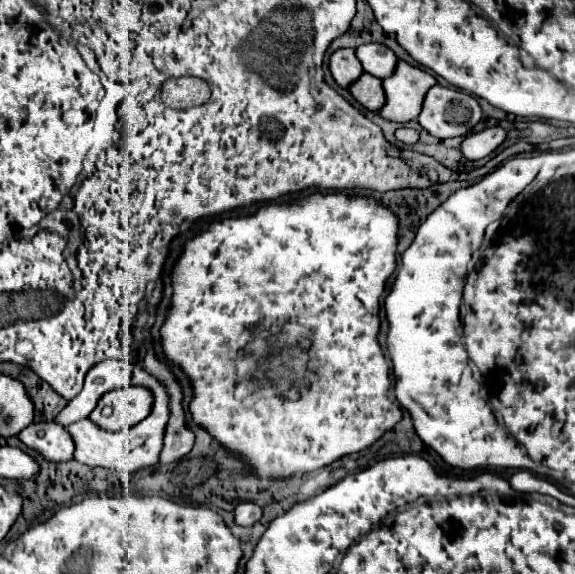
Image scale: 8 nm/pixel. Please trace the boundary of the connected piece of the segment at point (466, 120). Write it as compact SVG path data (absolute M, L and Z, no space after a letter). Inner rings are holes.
M434 85L426 99L418 123L438 139L466 137L482 117L478 101L458 89Z

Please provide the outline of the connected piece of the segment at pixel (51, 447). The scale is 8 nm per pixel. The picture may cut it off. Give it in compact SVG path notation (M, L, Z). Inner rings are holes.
M56 421L50 423L32 423L20 431L20 441L36 449L50 461L70 461L76 449L76 443L68 429Z

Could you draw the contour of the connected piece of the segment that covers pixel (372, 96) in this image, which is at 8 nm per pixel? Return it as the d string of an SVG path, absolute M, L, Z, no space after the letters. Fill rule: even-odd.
M362 73L360 79L356 83L352 83L352 87L348 89L354 99L364 105L368 111L380 111L384 107L384 89L382 89L382 81Z

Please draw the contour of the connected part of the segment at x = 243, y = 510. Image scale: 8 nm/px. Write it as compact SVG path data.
M240 503L236 509L234 509L234 519L238 525L242 527L252 527L256 521L260 521L262 517L262 507L256 505L256 503Z

